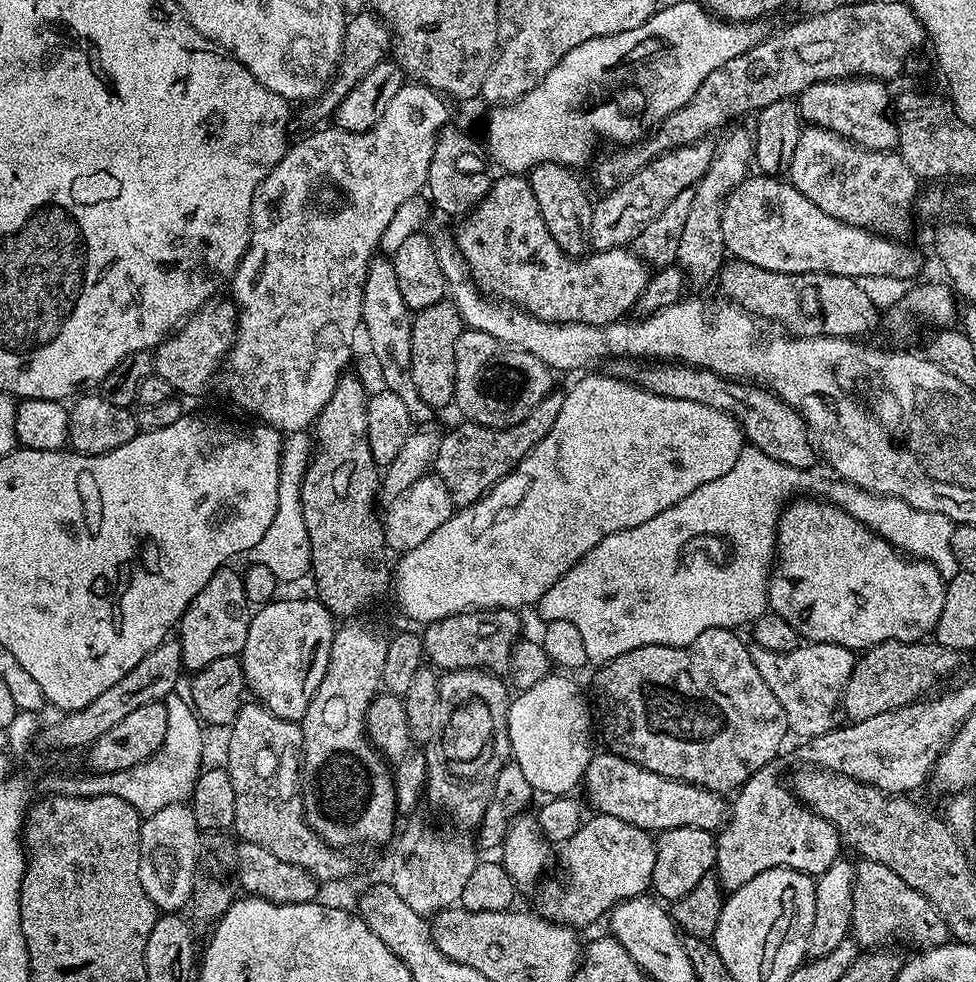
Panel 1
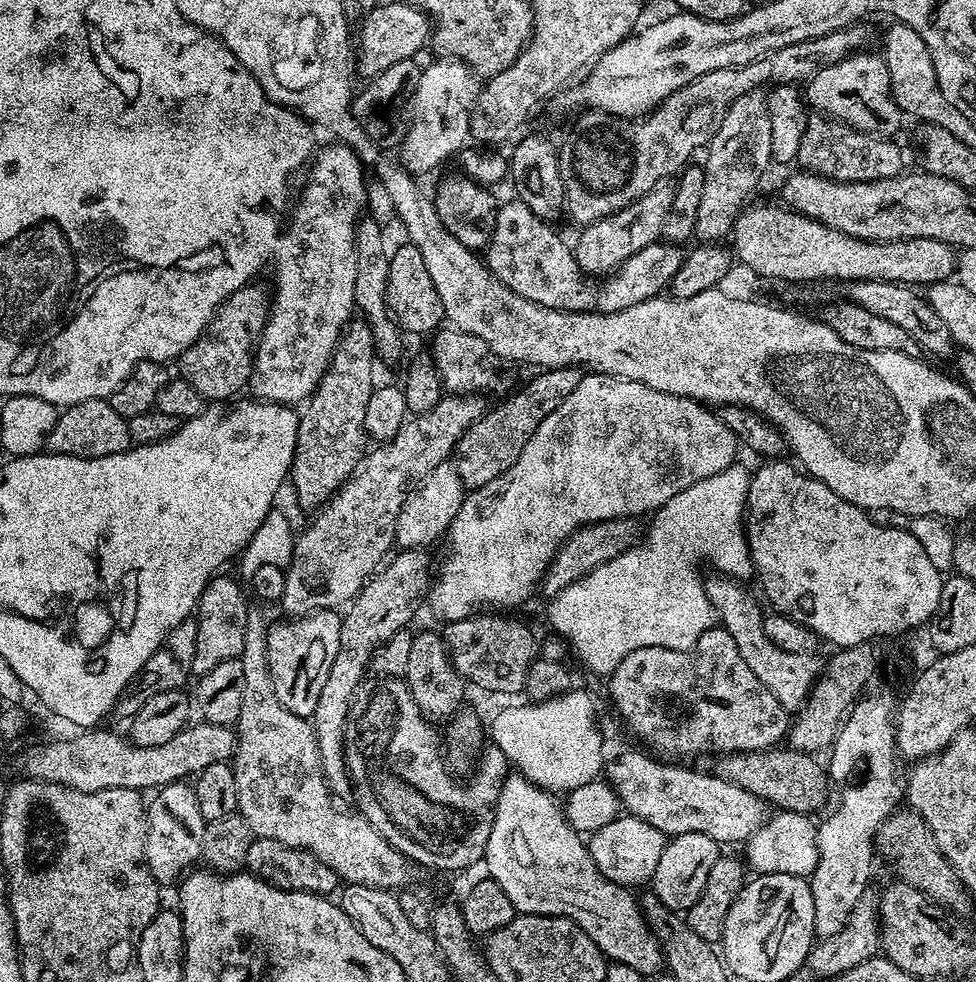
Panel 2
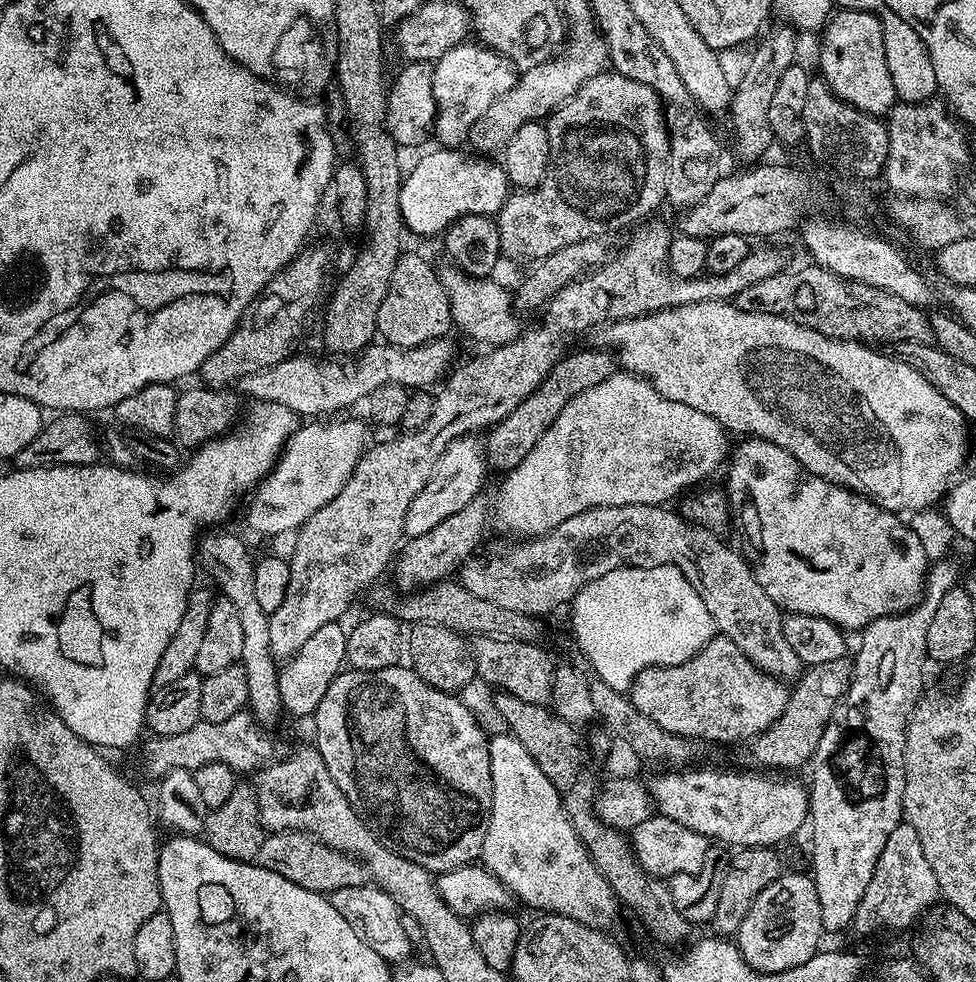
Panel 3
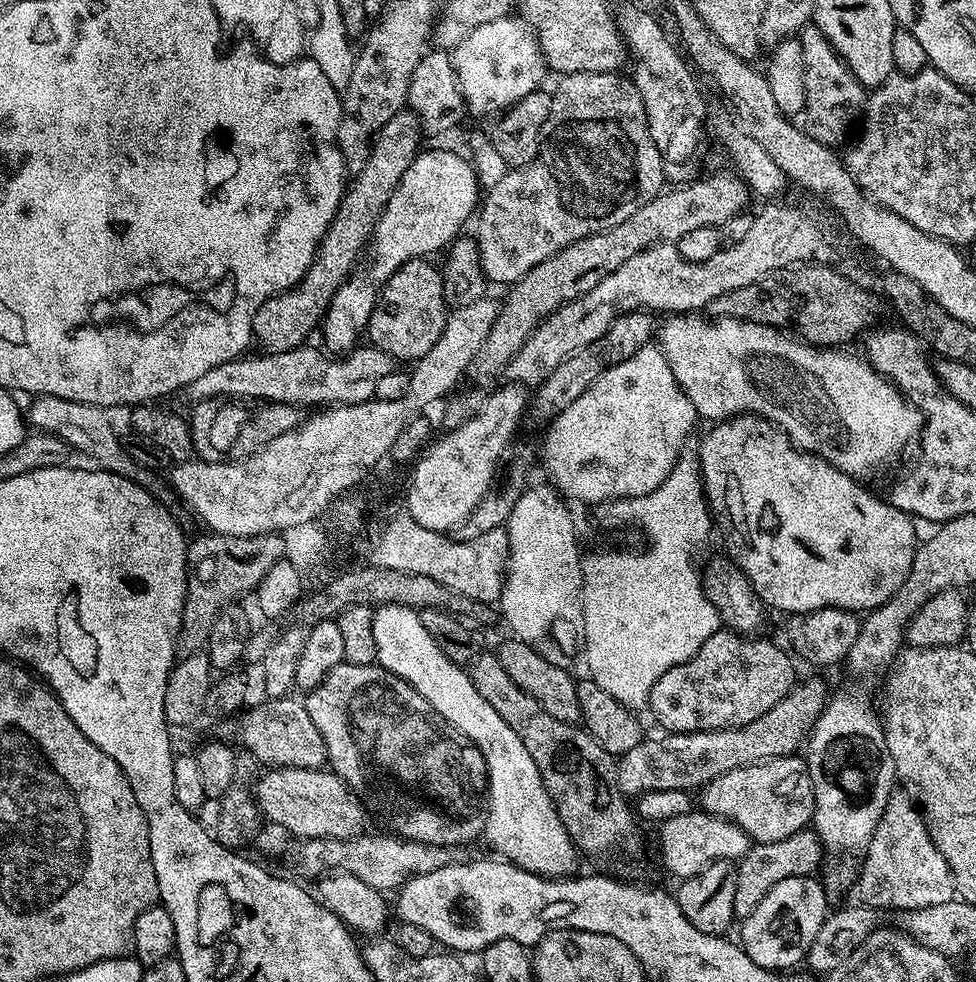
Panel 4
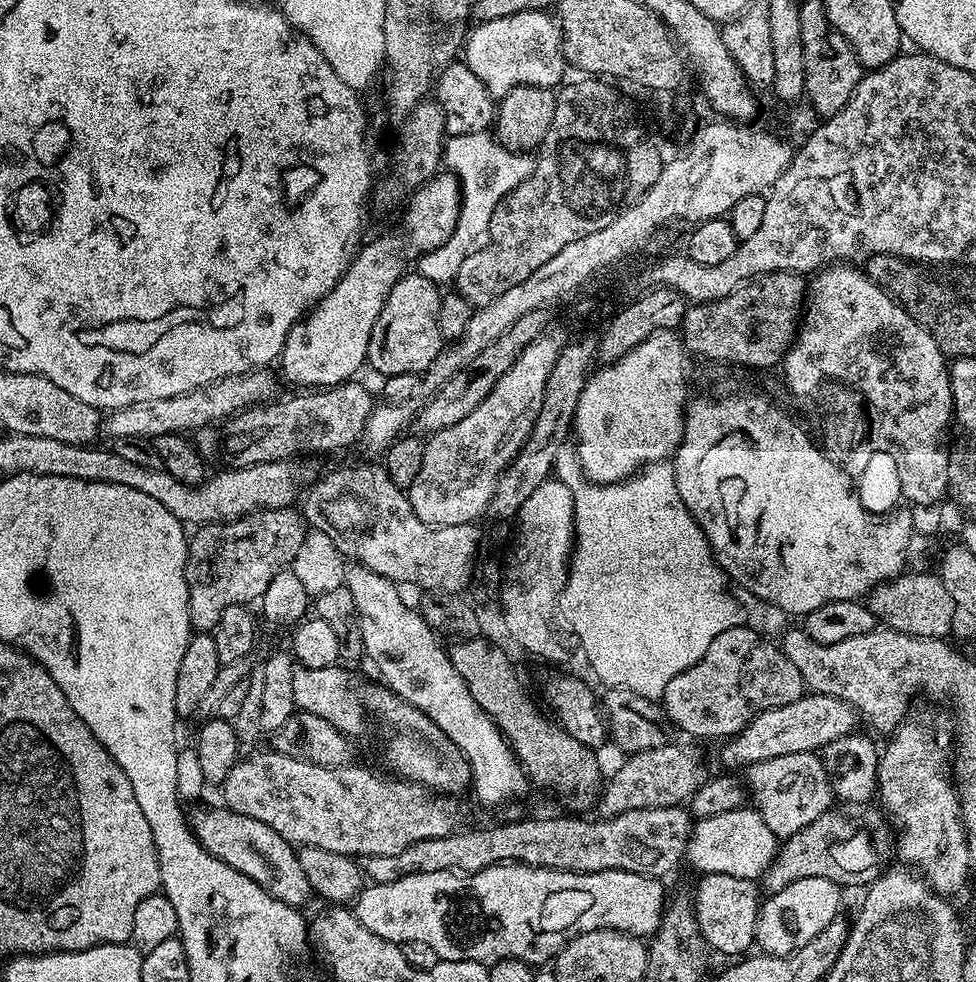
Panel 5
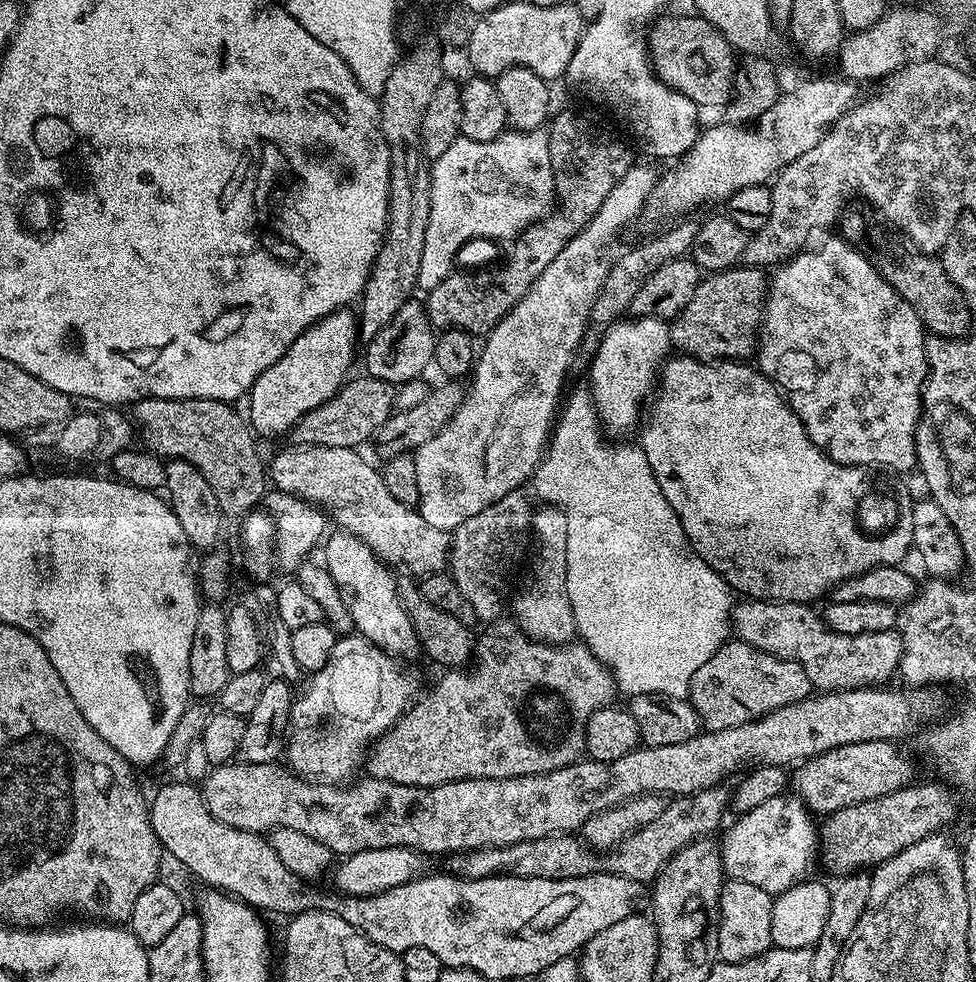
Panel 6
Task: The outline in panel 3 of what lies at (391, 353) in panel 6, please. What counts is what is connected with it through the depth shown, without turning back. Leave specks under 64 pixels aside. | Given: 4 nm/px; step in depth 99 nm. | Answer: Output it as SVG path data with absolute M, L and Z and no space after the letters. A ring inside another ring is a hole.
M405 251L394 266L386 298L382 298L382 306L376 315L379 339L394 346L417 347L447 337L453 328L450 298L440 281L440 272L432 269L426 257Z

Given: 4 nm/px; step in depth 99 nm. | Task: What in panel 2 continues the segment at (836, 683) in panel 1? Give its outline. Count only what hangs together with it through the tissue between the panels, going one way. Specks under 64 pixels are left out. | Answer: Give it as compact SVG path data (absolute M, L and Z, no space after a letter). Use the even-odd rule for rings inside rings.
M712 574L704 580L704 595L710 598L713 608L716 609L716 615L719 623L734 638L734 646L738 646L738 654L754 670L754 678L778 698L780 705L789 712L795 714L799 712L800 707L808 696L808 691L816 683L821 671L822 660L819 655L811 652L802 654L790 654L786 650L778 650L770 638L766 638L764 629L765 613L760 612L761 601L748 596L748 592L743 588L739 579L725 576L723 574ZM760 603L760 604L759 604Z

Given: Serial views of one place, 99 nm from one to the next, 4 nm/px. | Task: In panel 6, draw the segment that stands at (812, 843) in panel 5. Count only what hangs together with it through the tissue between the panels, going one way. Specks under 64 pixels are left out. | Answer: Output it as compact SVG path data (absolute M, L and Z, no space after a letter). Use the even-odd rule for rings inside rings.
M943 782L935 783L920 785L917 783L915 786L900 788L889 796L858 802L854 806L846 806L842 810L831 813L825 819L828 821L822 824L822 860L824 856L824 864L833 872L833 877L850 876L854 872L882 865L902 850L906 850L906 846L914 846L914 842L927 836L935 836L944 830L956 814L957 793Z

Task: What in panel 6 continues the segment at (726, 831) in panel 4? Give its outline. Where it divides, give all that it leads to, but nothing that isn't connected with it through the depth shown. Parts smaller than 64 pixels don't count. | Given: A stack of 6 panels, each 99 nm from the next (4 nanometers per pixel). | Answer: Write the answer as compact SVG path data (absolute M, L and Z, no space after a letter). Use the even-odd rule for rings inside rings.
M792 794L775 796L735 818L719 841L725 877L750 882L775 898L809 875L808 867L818 856L818 824L803 800Z

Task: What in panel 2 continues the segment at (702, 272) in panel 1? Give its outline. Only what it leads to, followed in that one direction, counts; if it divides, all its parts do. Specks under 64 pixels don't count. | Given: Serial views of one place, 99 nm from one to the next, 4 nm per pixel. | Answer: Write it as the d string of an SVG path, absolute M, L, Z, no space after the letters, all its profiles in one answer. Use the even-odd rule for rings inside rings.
M764 88L742 94L742 98L725 110L711 133L707 152L708 157L702 161L704 181L702 202L698 202L695 235L704 242L720 242L731 233L737 216L749 199L747 196L759 186L768 164L773 163L768 92Z

